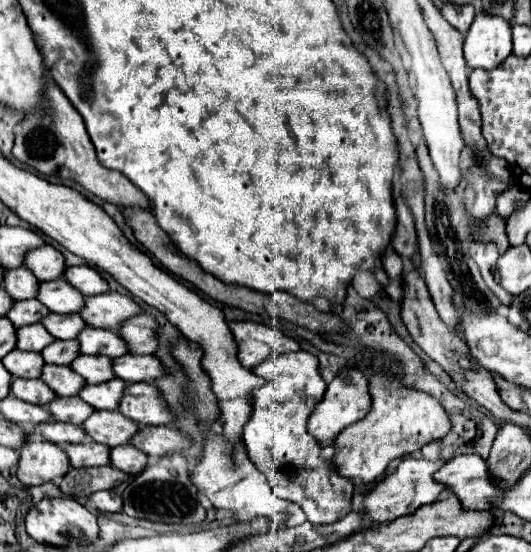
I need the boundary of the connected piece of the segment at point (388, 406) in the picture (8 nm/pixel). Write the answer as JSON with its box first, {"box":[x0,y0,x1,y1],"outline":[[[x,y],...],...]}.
{"box":[330,374,450,484],"outline":[[[382,374],[370,378],[370,412],[366,414],[366,418],[344,428],[336,436],[334,456],[330,462],[334,470],[344,478],[370,484],[386,472],[388,464],[394,458],[412,454],[420,450],[424,444],[440,440],[450,430],[450,420],[444,408],[432,396],[426,396],[424,392],[416,392],[412,388],[404,388],[404,384],[400,384],[398,378],[394,378],[394,386],[390,390],[384,390],[382,386],[390,380],[390,376]]]}

